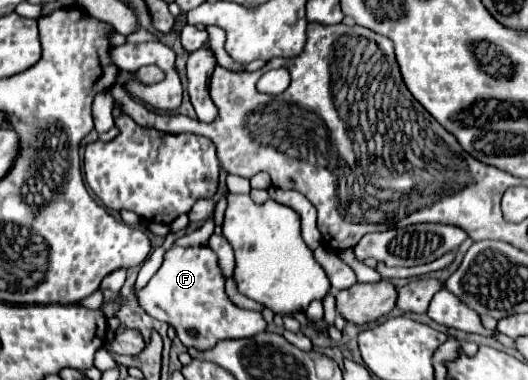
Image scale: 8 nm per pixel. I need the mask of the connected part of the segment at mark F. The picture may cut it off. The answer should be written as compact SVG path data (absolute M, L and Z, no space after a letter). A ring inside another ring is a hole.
M173 245L165 257L159 271L151 281L137 293L141 307L155 319L171 323L177 329L179 341L185 347L211 349L221 339L241 339L255 337L265 331L265 321L261 313L235 307L223 291L223 275L219 273L217 257L209 247L177 247ZM187 329L197 329L197 339L189 339Z

